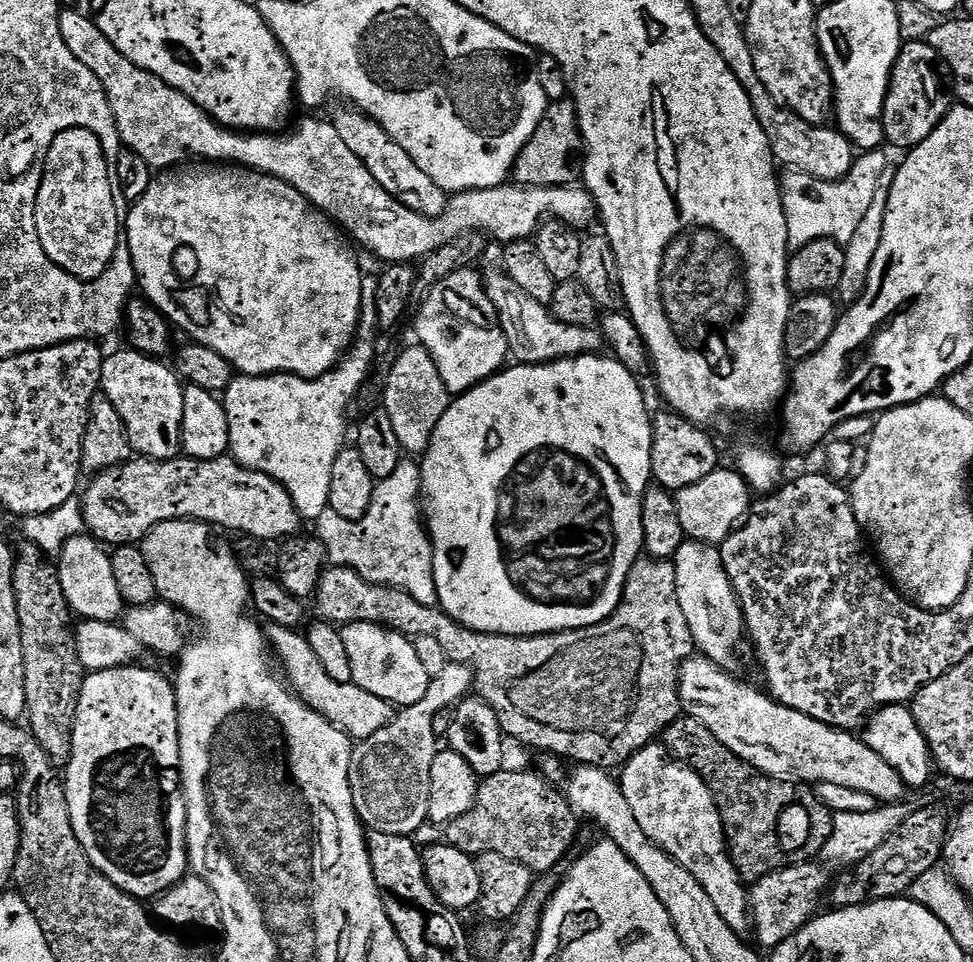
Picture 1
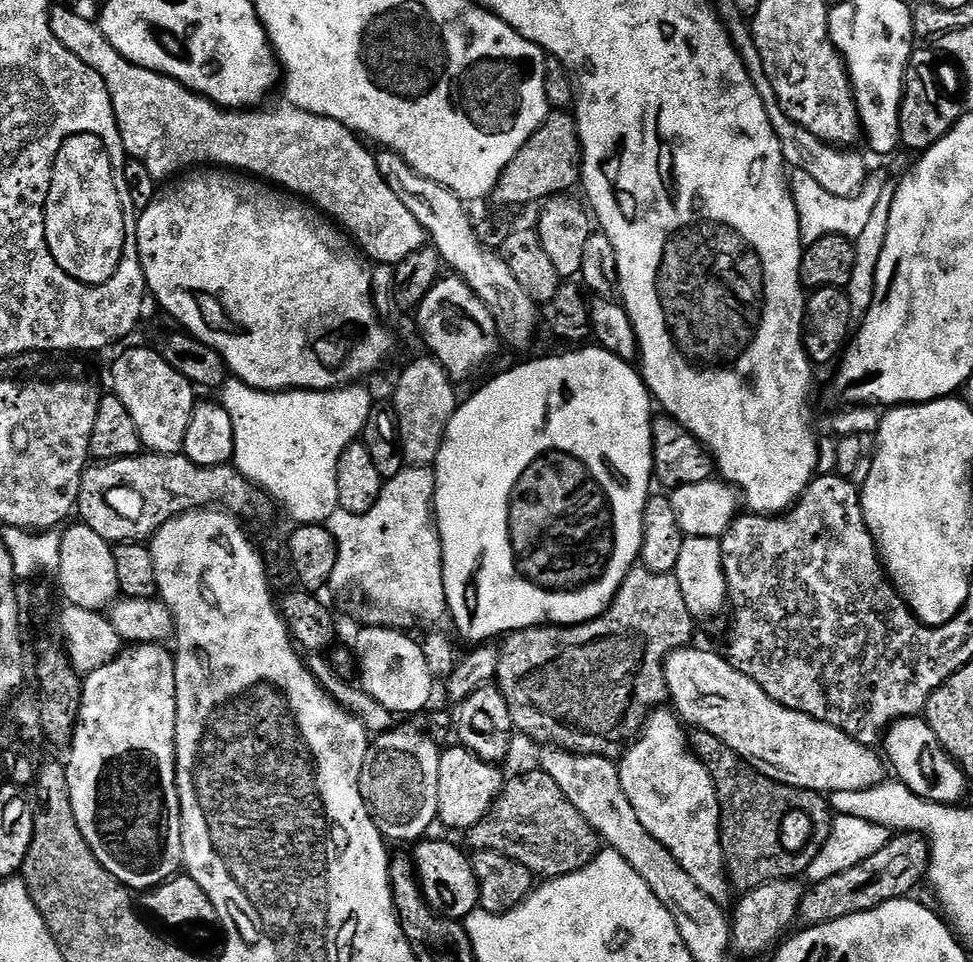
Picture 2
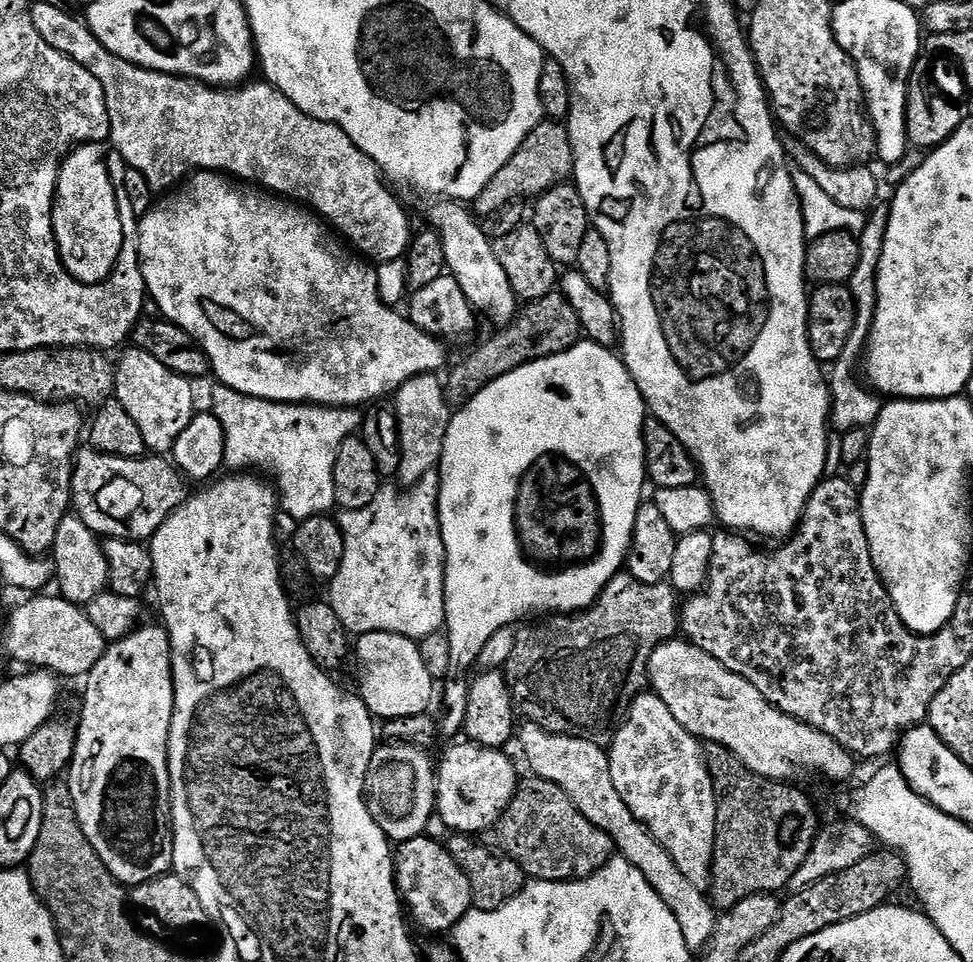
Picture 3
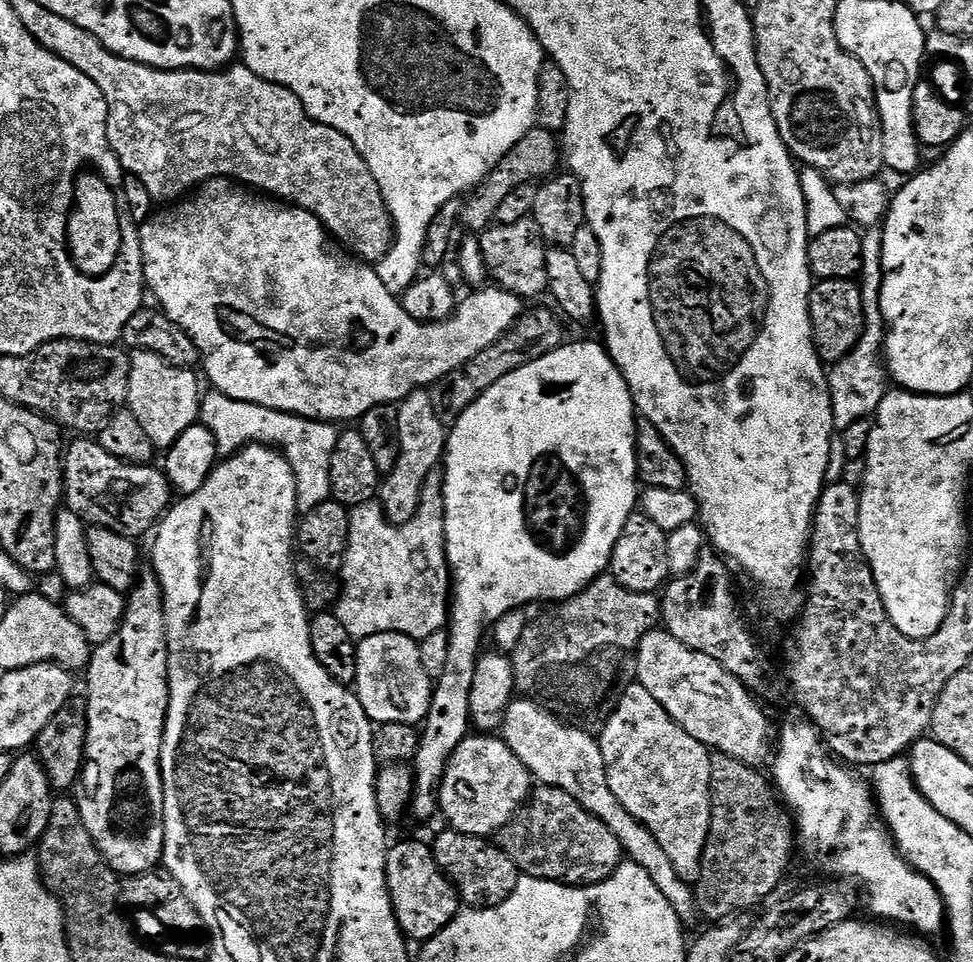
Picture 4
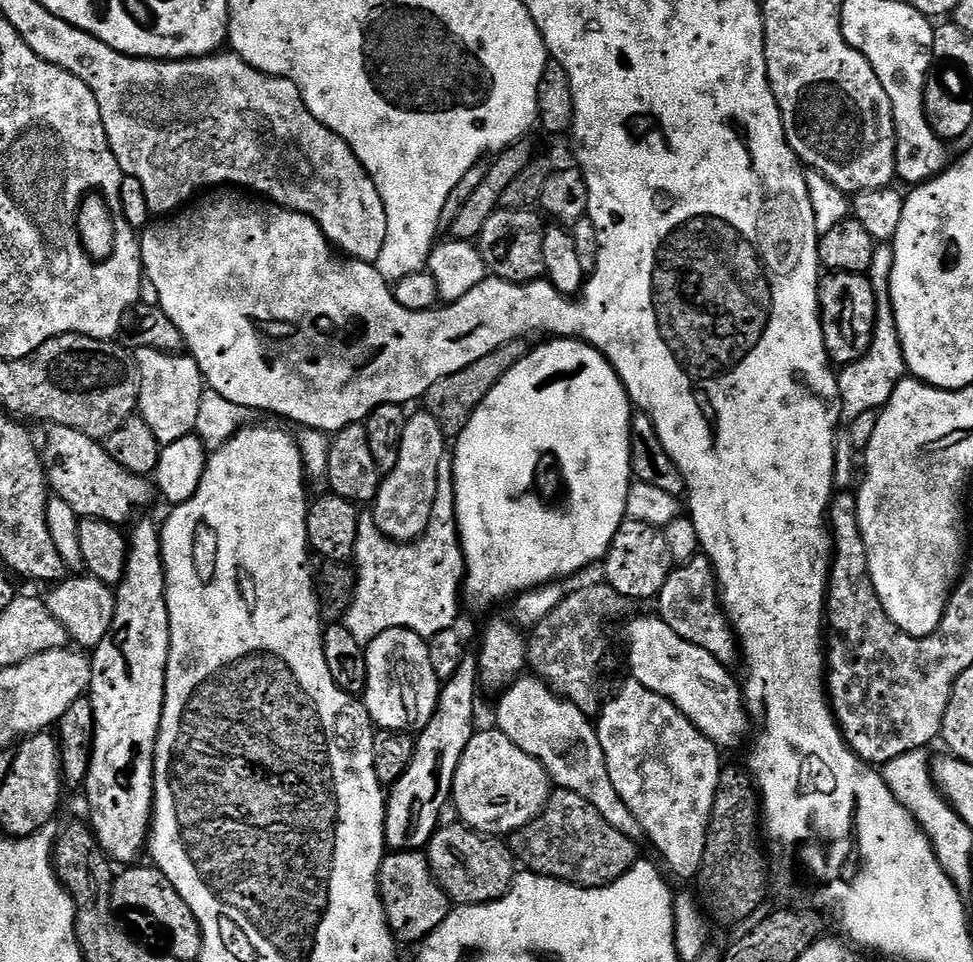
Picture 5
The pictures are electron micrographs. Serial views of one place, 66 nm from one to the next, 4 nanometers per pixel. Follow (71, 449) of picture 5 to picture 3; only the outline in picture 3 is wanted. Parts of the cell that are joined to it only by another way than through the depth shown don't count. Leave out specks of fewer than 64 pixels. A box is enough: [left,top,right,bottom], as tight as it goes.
[72,446,190,541]

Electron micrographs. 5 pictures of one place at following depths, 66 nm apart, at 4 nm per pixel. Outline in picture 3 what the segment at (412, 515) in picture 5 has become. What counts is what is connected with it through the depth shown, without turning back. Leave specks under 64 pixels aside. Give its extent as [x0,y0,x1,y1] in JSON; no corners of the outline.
[394,374,454,486]

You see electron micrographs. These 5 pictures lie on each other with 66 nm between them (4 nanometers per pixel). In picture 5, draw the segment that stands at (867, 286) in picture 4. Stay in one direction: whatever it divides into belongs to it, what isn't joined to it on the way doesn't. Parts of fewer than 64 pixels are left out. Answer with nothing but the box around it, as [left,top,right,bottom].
[836,247,906,422]

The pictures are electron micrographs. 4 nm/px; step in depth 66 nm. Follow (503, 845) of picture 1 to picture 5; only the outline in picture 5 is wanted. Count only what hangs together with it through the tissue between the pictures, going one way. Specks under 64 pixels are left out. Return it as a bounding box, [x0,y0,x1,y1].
[510,788,638,888]

